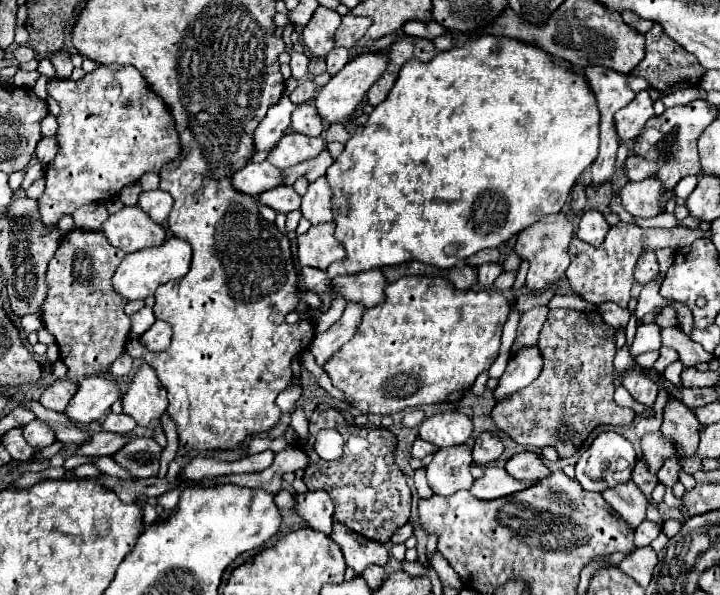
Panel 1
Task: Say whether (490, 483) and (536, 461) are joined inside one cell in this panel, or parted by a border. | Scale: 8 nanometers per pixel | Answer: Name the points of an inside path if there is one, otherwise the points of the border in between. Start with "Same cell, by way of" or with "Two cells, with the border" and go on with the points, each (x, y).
Two cells, with the border (504, 468), (511, 476), (513, 476), (513, 478), (516, 478), (518, 481), (534, 482), (535, 480), (537, 480)

